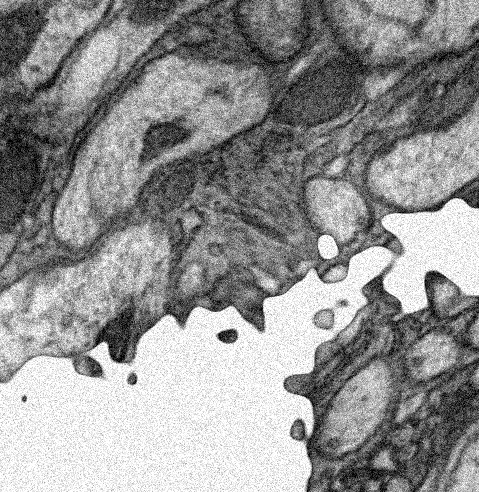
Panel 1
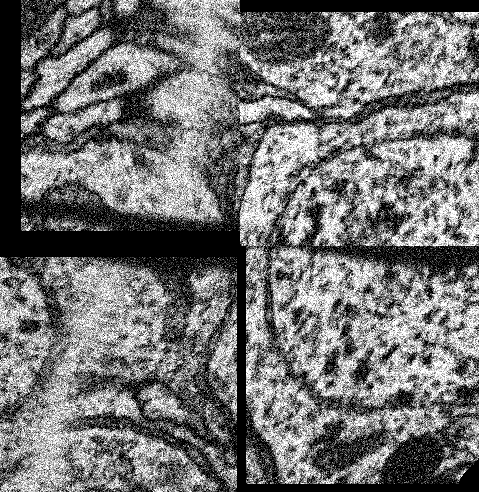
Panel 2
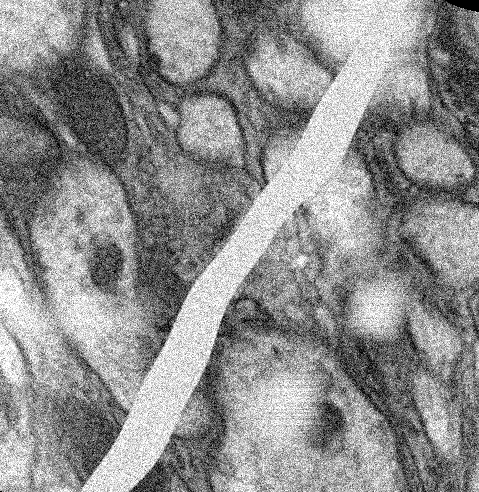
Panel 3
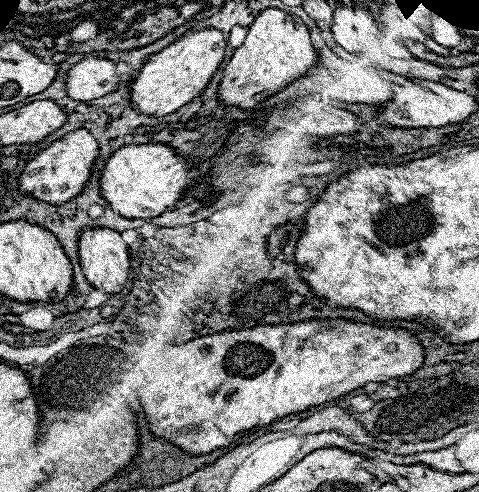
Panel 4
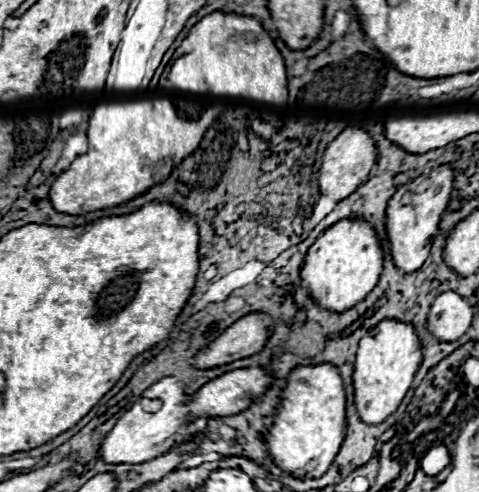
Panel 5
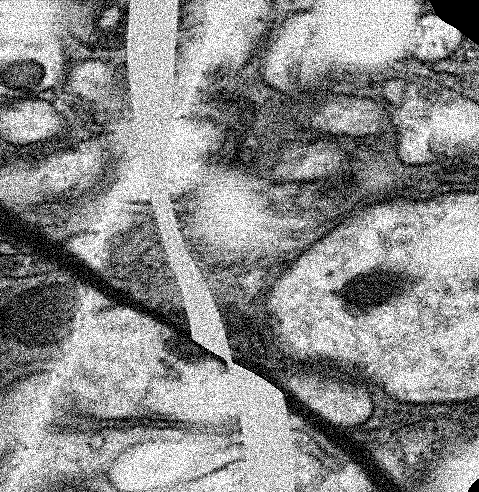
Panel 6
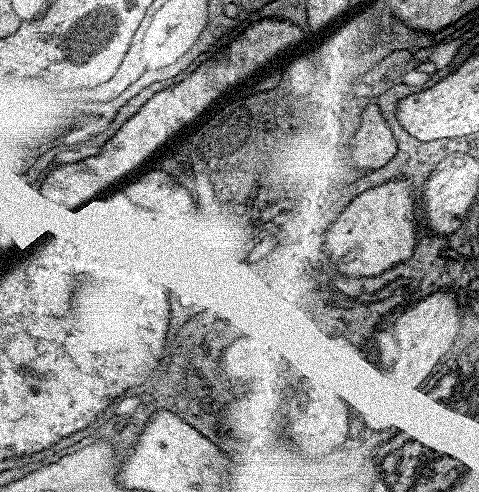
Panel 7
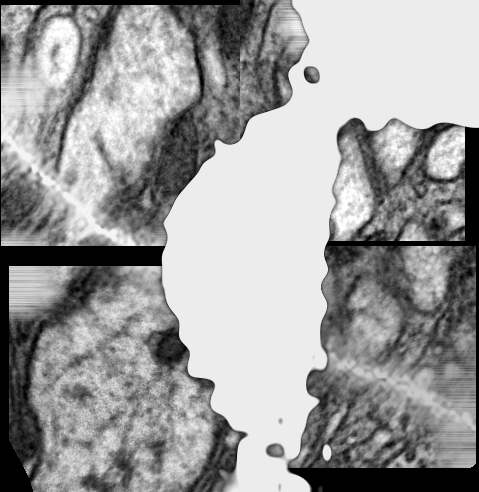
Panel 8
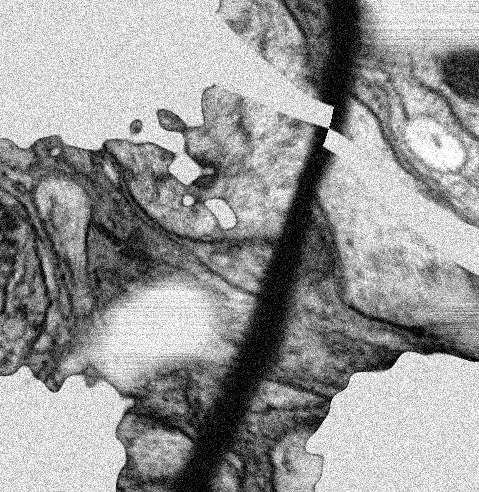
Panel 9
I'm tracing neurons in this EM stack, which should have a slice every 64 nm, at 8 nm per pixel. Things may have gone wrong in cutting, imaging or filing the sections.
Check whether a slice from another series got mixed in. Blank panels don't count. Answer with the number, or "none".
2

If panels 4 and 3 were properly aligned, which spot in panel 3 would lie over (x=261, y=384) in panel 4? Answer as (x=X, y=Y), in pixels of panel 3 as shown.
(x=77, y=269)

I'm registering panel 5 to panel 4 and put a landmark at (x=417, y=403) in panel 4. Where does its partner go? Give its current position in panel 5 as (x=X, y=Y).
(x=28, y=159)

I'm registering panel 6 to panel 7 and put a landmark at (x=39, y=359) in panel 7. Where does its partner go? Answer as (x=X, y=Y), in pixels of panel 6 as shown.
(x=455, y=276)

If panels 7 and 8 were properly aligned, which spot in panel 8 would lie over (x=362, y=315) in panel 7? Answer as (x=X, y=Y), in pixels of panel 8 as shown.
(x=363, y=263)

